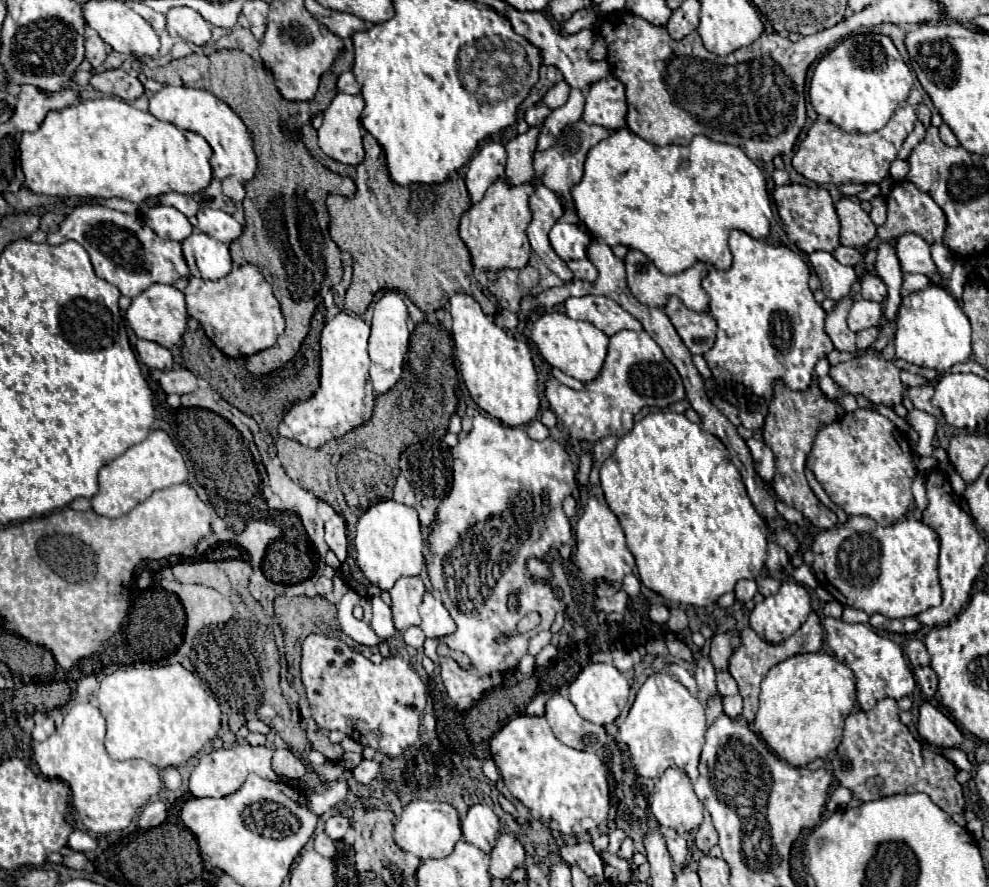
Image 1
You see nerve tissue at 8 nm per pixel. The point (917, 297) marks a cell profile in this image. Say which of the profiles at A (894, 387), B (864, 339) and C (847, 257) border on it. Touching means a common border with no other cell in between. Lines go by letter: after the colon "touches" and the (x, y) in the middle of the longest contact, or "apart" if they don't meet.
A: touches (894, 330)
B: apart
C: apart

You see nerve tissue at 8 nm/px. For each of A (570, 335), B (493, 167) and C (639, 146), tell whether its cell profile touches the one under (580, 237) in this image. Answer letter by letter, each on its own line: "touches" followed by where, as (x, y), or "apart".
A: apart
B: apart
C: touches (586, 229)

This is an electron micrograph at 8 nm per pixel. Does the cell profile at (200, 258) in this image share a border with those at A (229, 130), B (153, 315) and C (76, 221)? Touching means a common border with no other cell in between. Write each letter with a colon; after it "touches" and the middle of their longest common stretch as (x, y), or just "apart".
A: apart
B: apart
C: touches (184, 259)

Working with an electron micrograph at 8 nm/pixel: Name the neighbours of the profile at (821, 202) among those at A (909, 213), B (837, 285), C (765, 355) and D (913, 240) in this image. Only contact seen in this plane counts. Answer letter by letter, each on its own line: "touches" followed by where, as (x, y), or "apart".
A: apart
B: touches (820, 250)
C: touches (799, 251)
D: apart

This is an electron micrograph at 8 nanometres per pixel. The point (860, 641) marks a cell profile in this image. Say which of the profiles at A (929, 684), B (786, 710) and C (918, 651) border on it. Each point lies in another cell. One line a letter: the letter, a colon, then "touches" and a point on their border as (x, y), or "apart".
A: touches (915, 678)
B: touches (851, 670)
C: touches (906, 657)

